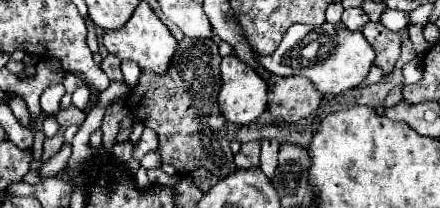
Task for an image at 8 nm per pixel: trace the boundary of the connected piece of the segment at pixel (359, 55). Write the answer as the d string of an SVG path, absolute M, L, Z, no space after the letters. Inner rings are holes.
M295 23L291 29L283 35L281 45L277 51L269 57L257 55L257 65L281 75L301 75L313 81L313 85L323 95L339 95L347 89L353 89L361 85L367 79L367 73L375 61L375 51L371 49L371 43L363 37L361 31L349 31L345 25L303 25Z

